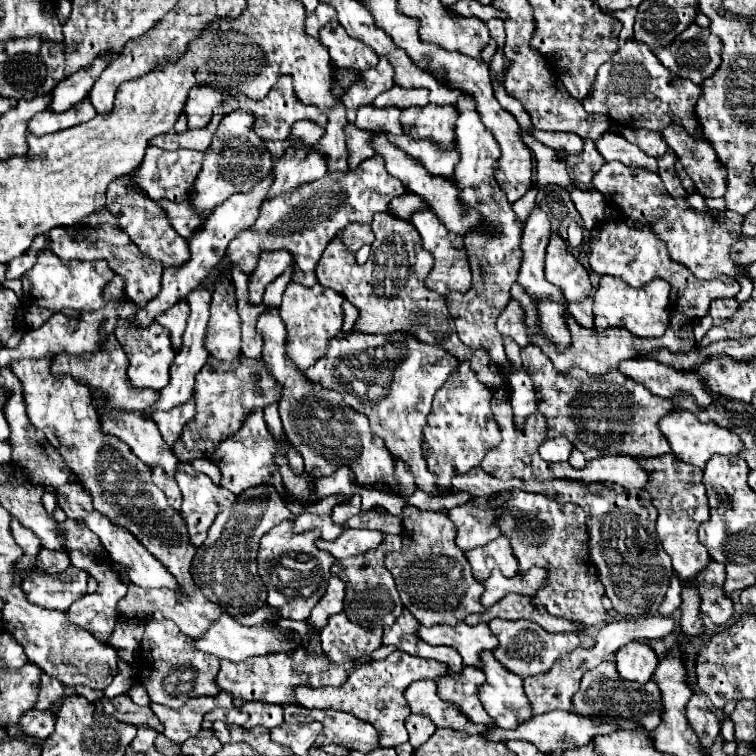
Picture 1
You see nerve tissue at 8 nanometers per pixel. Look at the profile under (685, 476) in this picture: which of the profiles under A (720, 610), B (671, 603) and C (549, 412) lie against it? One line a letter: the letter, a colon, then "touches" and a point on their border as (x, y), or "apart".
A: touches (696, 586)
B: touches (680, 589)
C: touches (654, 456)

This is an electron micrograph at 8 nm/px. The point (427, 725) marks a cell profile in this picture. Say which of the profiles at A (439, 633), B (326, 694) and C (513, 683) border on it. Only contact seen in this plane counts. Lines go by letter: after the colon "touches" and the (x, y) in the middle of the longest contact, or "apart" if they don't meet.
A: apart
B: touches (405, 727)
C: apart

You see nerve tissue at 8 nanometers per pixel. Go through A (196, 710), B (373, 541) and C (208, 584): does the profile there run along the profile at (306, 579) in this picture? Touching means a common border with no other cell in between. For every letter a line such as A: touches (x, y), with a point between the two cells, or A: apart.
A: apart
B: touches (325, 551)
C: touches (257, 555)

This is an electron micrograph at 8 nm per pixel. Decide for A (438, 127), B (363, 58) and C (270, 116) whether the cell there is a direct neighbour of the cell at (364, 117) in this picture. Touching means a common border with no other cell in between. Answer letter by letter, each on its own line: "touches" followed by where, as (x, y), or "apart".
A: touches (400, 121)
B: apart
C: apart

